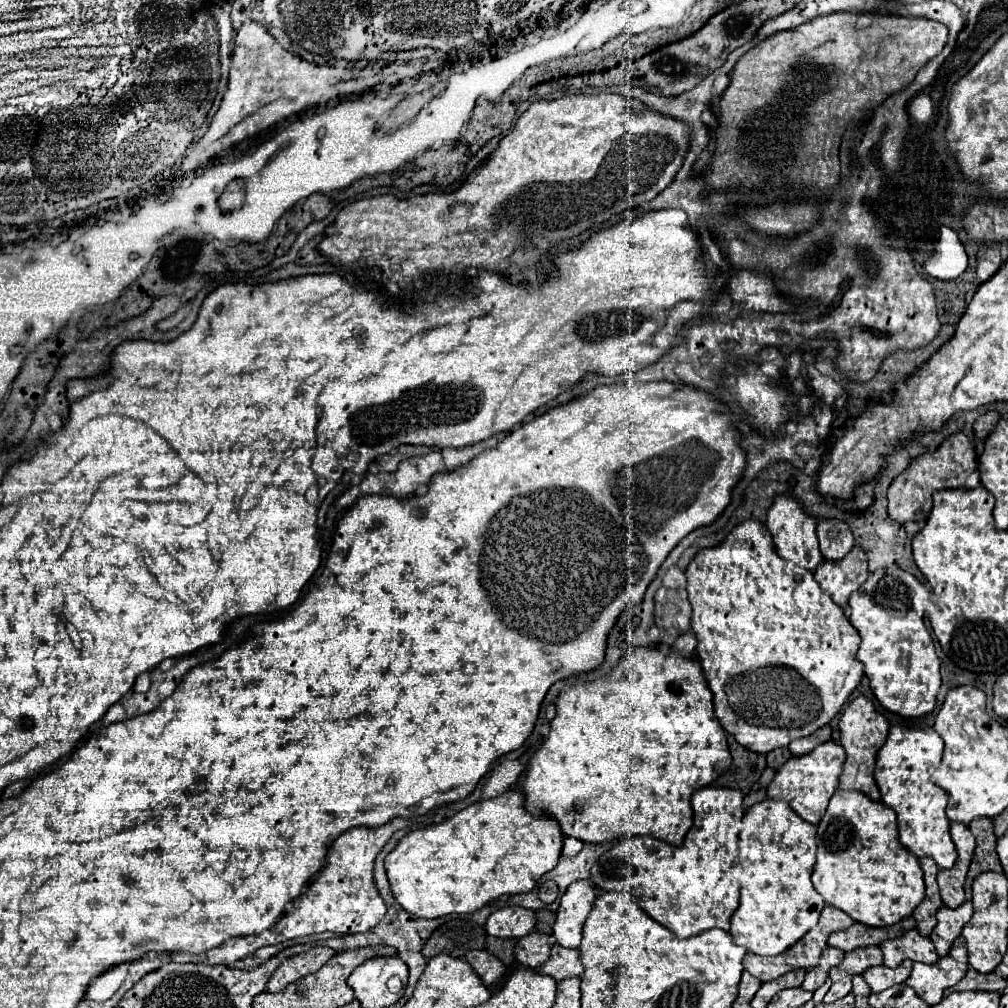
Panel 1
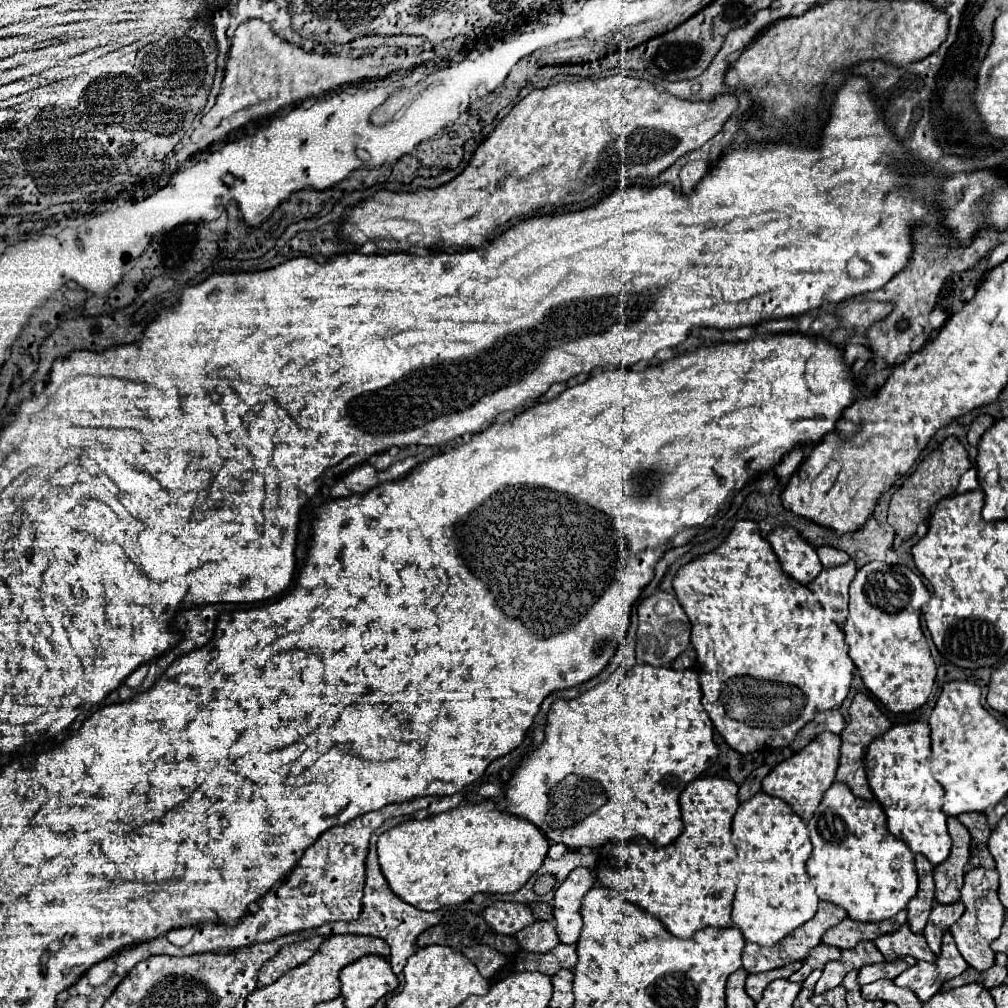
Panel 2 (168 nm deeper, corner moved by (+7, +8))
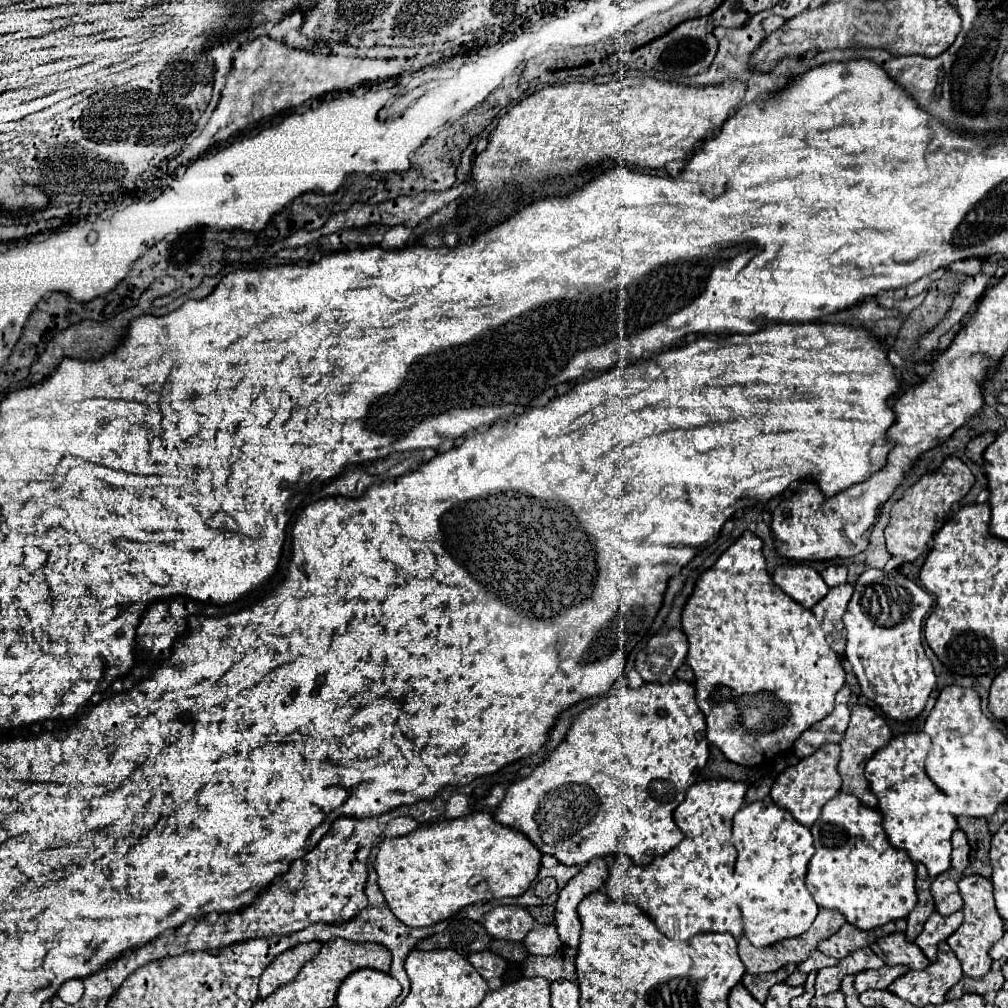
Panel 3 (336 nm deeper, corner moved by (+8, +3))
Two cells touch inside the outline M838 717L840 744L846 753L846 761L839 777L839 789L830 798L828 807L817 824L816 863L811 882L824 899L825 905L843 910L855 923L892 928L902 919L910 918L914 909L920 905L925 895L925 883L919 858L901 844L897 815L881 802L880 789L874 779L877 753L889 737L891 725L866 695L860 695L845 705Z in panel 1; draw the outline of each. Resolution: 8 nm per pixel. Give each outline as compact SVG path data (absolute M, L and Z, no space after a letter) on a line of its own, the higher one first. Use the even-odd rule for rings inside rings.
M860 695L845 705L838 717L840 744L846 753L846 761L839 777L839 789L857 790L874 801L881 801L880 789L874 779L874 770L878 750L881 750L884 741L889 737L891 725L886 717L876 710L872 699L866 695Z
M836 789L836 792L834 792L832 798L830 798L828 807L826 807L819 824L817 824L815 840L817 845L816 863L814 863L813 873L811 875L811 882L814 886L814 889L816 889L818 894L822 896L825 905L835 906L835 908L843 910L846 912L846 914L848 914L848 916L850 916L850 918L852 918L852 920L854 920L855 923L858 922L859 924L865 924L866 926L870 927L892 928L902 919L910 918L912 913L914 913L914 909L916 909L917 906L920 905L920 902L922 902L922 899L925 895L925 883L919 858L914 856L910 850L901 844L899 839L897 815L894 813L894 810L884 805L884 803L881 801L874 801L869 797L866 797L866 794L857 792L857 790Z

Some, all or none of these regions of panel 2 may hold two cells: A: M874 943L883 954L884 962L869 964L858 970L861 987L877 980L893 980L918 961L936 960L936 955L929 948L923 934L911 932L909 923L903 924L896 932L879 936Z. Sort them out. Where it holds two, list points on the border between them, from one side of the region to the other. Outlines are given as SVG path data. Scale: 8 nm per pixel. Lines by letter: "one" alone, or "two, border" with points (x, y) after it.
A: two, border (884, 961), (891, 961), (901, 955), (910, 955), (917, 961)

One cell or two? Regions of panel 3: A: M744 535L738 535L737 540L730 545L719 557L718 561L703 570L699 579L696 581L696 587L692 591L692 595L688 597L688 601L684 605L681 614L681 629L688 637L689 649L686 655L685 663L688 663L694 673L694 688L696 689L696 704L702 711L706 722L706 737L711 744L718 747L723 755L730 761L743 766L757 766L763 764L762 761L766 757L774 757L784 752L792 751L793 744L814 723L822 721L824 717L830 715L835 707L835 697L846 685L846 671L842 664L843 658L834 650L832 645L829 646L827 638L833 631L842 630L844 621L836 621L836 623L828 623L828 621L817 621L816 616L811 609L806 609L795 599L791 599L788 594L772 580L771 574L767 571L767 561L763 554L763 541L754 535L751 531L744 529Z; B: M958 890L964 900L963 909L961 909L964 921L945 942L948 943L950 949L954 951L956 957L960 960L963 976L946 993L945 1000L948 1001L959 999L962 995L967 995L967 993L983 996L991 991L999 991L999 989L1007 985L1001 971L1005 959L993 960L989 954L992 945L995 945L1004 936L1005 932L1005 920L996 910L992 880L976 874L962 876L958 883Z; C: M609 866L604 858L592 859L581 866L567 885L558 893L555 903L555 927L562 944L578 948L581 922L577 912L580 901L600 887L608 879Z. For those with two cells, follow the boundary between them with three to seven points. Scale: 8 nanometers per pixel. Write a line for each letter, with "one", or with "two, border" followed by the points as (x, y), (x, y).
A: one
B: two, border (993, 960), (991, 967), (985, 974), (979, 977), (963, 976)
C: one

